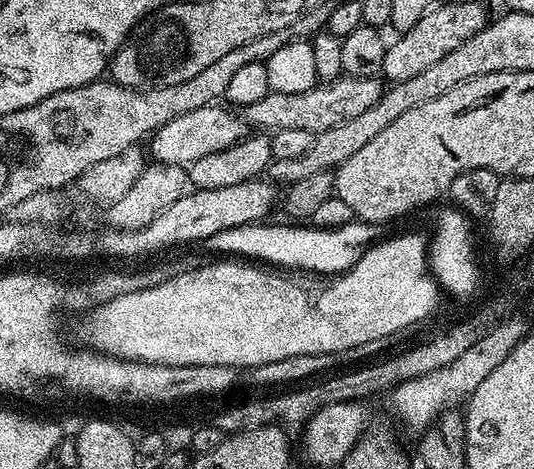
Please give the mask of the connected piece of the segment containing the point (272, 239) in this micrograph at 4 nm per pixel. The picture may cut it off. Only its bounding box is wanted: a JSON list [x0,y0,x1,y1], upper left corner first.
[205,221,378,275]

